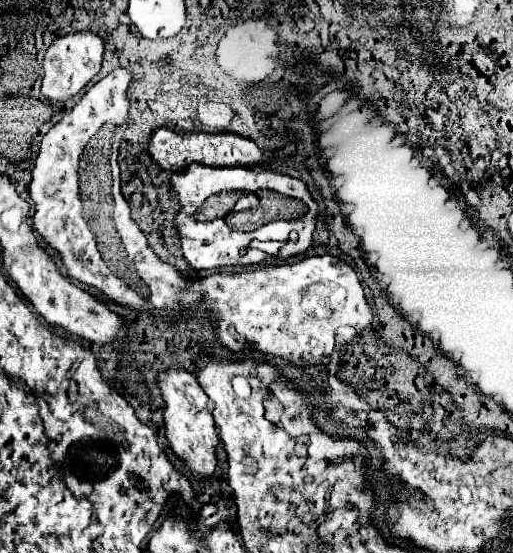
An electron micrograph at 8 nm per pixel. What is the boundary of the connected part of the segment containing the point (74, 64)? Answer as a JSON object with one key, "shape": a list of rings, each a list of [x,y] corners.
{"shape":[[[71,33],[67,37],[57,39],[45,53],[43,61],[43,85],[41,93],[49,101],[67,101],[77,95],[99,71],[103,59],[103,41],[93,33]]]}

